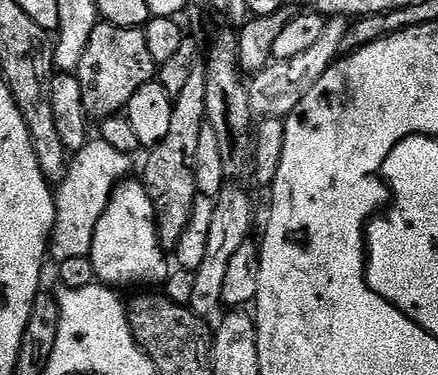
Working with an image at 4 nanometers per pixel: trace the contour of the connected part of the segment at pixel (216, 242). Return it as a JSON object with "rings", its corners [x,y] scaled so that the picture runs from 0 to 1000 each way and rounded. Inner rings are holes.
{"rings":[[[518,496],[495,523],[484,560],[484,603],[475,611],[475,667],[466,667],[466,699],[443,723],[447,755],[438,763],[438,805],[432,821],[450,843],[479,848],[495,821],[509,819],[511,739],[521,720],[521,696],[550,651],[564,648],[571,619],[571,595],[580,576],[571,568],[571,533],[543,501]]]}

